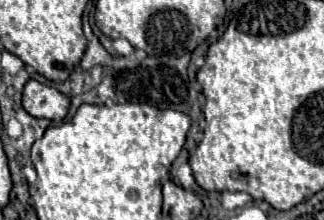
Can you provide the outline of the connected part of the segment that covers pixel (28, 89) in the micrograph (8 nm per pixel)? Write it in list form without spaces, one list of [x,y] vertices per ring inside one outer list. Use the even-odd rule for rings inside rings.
[[[28,80],[24,86],[24,92],[22,92],[22,106],[34,118],[62,122],[68,112],[70,98],[60,94],[56,88],[48,86],[48,84]]]

